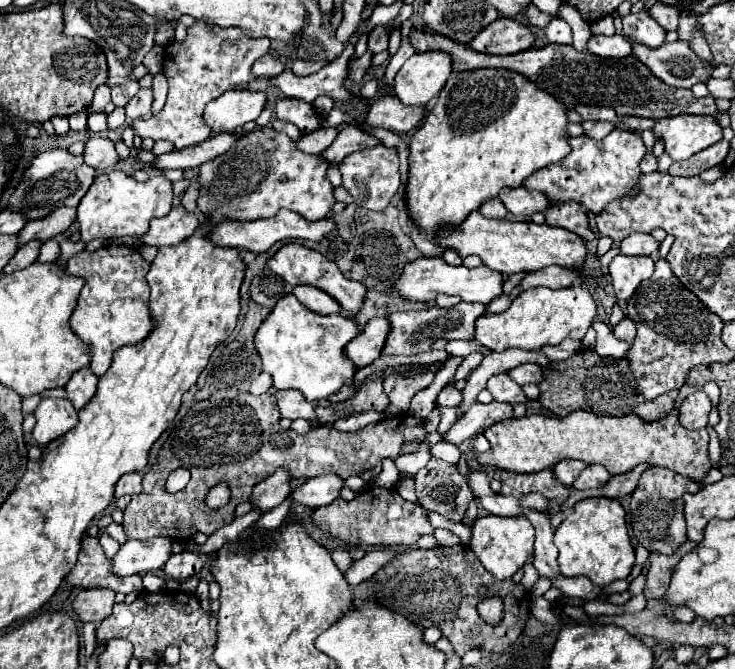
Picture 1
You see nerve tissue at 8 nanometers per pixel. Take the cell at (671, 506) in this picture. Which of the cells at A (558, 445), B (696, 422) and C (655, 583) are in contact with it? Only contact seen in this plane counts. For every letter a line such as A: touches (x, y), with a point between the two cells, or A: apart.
A: touches (677, 472)
B: apart
C: touches (667, 553)

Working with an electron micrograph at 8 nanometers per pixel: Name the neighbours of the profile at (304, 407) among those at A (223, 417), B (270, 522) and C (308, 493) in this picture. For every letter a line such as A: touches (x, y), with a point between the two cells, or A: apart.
A: touches (277, 406)
B: apart
C: apart

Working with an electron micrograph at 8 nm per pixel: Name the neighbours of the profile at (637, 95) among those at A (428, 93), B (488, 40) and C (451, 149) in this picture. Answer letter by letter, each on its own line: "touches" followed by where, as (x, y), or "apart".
A: touches (442, 51)
B: touches (497, 54)
C: touches (520, 75)

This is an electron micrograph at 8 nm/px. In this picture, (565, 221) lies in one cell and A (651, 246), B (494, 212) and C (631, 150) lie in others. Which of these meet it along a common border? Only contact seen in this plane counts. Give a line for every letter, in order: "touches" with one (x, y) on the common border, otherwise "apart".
A: apart
B: apart
C: touches (571, 200)

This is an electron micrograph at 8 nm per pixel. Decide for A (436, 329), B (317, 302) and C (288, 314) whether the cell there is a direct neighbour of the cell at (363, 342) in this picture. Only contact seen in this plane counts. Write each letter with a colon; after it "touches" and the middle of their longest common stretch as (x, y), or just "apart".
A: touches (386, 335)
B: apart
C: touches (346, 356)

